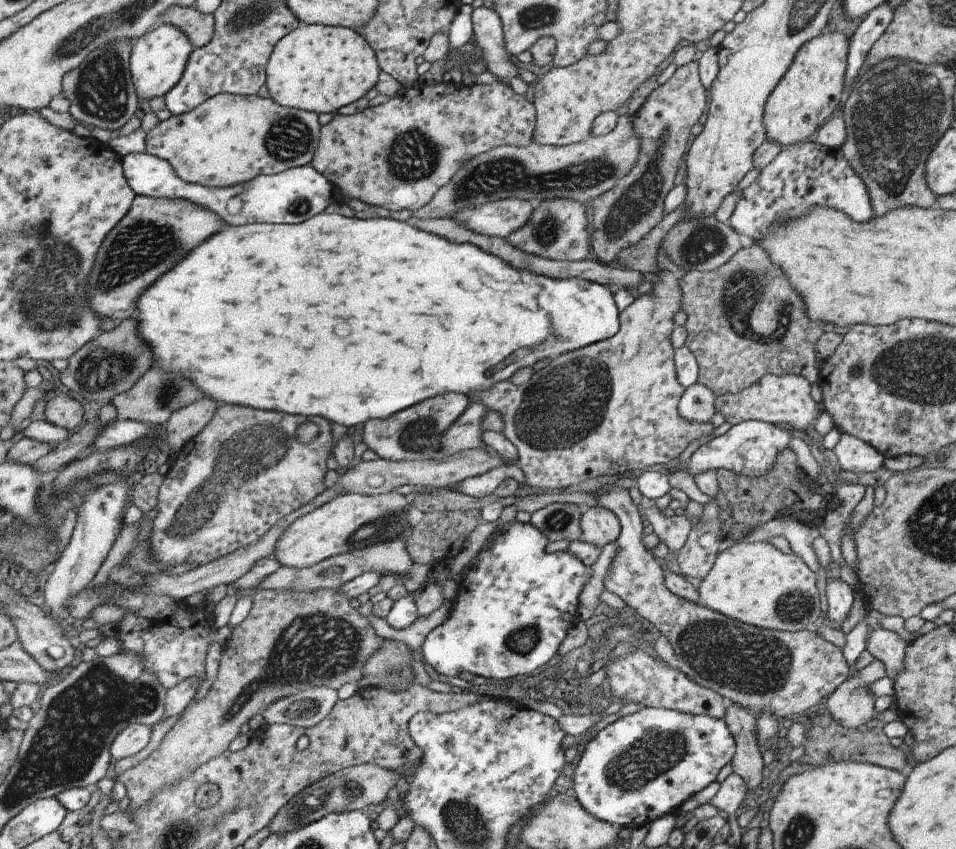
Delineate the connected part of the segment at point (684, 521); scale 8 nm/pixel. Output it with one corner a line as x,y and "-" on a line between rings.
655,505
650,510
646,509
645,514
652,526
652,532
655,533
659,541
663,541
667,545
668,552
679,550
685,544
688,532
690,531
690,520
685,516
685,510
684,514
679,516
672,513
662,515

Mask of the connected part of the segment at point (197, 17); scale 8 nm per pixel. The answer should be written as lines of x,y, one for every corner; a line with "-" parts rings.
173,6
159,23
173,25
186,32
195,49
209,44
216,34
214,13
202,14
194,6

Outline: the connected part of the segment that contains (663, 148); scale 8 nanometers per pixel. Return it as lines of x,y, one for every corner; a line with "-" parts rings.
689,61
677,67
669,80
653,89
640,107
633,113
632,126
639,139
639,148
635,164
629,169
623,179
619,179
611,189
596,196
591,201
591,235
589,249
595,253
595,260
602,263
614,263
616,254
622,248
632,247
648,234
662,218
664,198
673,188
675,172
679,168
681,156
687,148
689,130
699,120
705,110
705,89
698,79
698,62

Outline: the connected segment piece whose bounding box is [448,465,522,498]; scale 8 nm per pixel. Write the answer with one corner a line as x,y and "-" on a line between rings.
513,465
497,467
489,472
483,472
479,476
469,476
469,478
465,478
465,480
461,480
461,482
448,487
448,489
459,494
483,498
483,496
493,494
494,488
503,479
511,477
519,480
521,476
522,472
517,465
515,467

